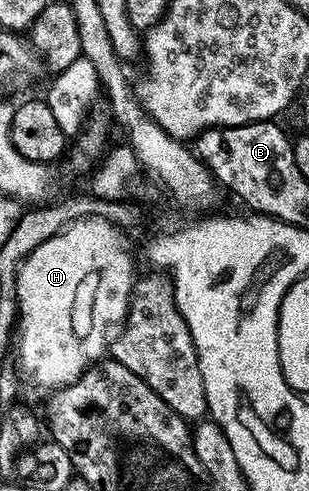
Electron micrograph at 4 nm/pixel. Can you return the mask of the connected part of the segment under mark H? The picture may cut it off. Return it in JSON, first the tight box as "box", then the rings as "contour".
{"box":[16,217,136,390],"contour":[[[85,217],[67,225],[46,242],[41,242],[19,266],[16,278],[16,364],[21,375],[27,381],[30,379],[36,387],[57,390],[76,384],[88,369],[107,355],[110,327],[125,321],[136,279],[134,256],[130,253],[130,240],[126,236],[129,235],[117,224],[103,217]]]}

